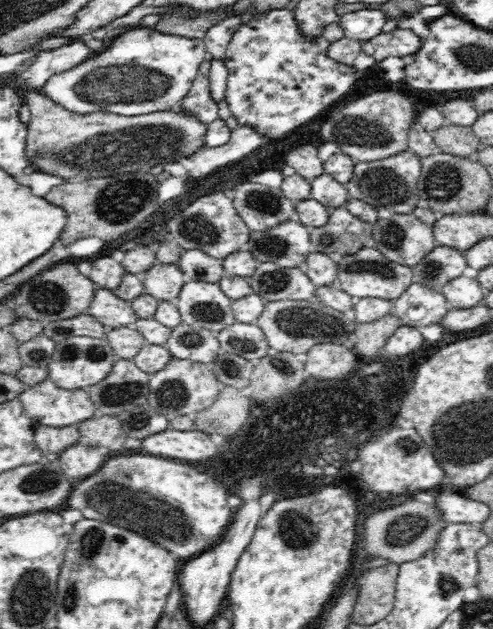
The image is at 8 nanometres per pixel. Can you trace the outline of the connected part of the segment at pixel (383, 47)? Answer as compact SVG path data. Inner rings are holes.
M397 28L392 32L378 34L370 40L363 41L361 50L363 54L380 62L388 57L404 57L414 55L422 42L410 29Z

